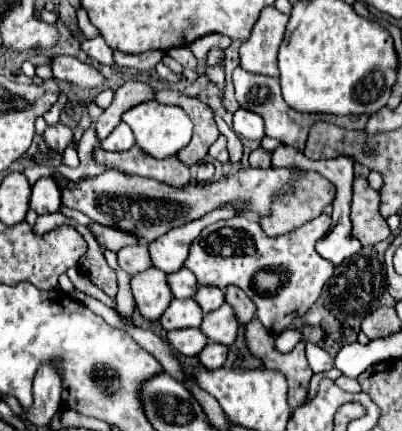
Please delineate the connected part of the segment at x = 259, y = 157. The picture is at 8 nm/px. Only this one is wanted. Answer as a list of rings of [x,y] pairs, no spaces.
[[[262,148],[252,150],[252,154],[250,154],[250,166],[252,168],[268,168],[270,166],[270,152],[266,152]]]

